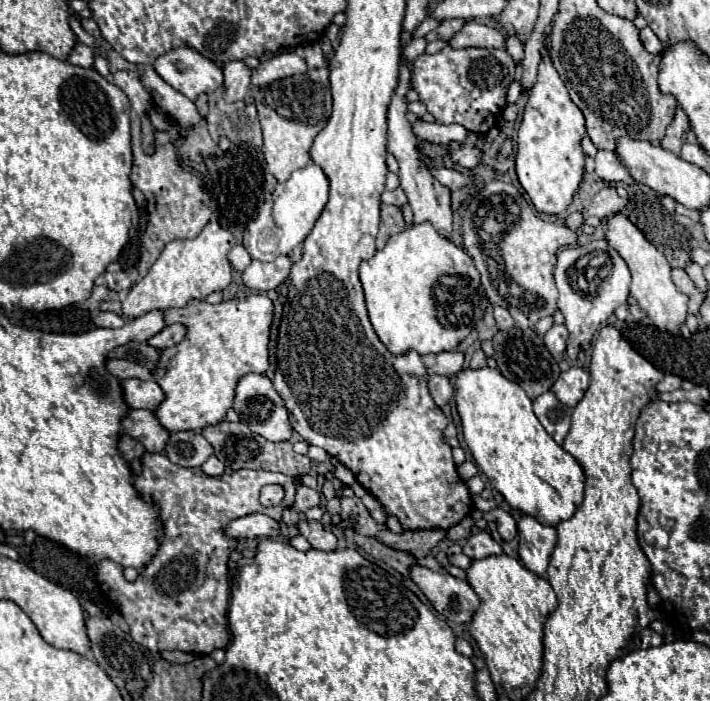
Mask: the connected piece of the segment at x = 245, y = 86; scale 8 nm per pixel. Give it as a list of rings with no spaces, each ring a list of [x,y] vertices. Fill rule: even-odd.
[[[230,61],[224,65],[224,101],[236,103],[244,99],[250,89],[250,69],[244,61]]]

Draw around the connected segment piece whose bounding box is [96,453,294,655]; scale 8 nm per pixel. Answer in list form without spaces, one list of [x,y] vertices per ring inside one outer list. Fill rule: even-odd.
[[[146,453],[142,459],[142,473],[134,481],[134,487],[142,497],[160,507],[160,547],[136,581],[126,581],[120,565],[102,559],[96,569],[96,579],[104,595],[130,625],[132,639],[150,651],[178,649],[194,655],[210,655],[214,649],[226,647],[226,611],[230,595],[226,563],[236,541],[226,539],[222,529],[228,521],[250,513],[264,513],[280,521],[282,511],[294,503],[294,479],[284,473],[254,469],[238,469],[234,473],[210,477],[200,467],[186,469],[170,463],[162,453]],[[268,483],[284,487],[286,497],[282,505],[268,509],[260,505],[258,493]]]

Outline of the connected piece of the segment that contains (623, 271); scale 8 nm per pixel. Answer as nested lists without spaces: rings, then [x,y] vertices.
[[[592,241],[584,247],[566,249],[558,255],[558,263],[554,269],[556,287],[560,291],[558,309],[566,317],[568,327],[568,345],[566,353],[570,359],[576,359],[582,343],[590,343],[594,333],[608,321],[614,311],[626,303],[628,299],[628,287],[630,287],[630,271],[624,259],[608,247],[606,241]]]

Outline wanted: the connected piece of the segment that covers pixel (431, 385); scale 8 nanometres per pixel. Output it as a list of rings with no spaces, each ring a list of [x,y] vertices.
[[[432,375],[428,379],[428,389],[430,389],[430,395],[438,407],[444,407],[454,395],[454,389],[450,387],[448,377],[444,377],[444,375]]]

